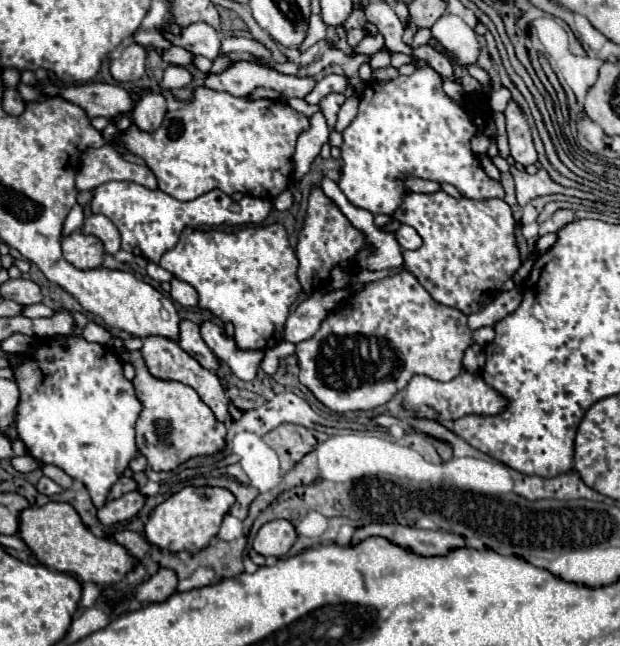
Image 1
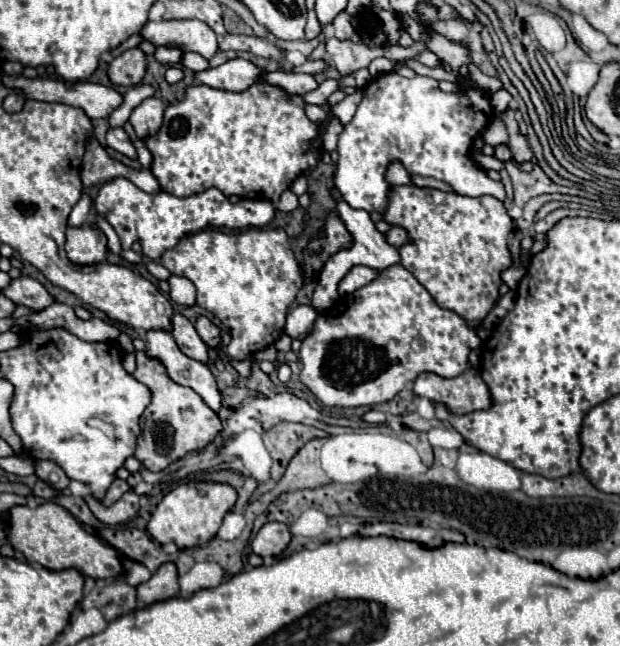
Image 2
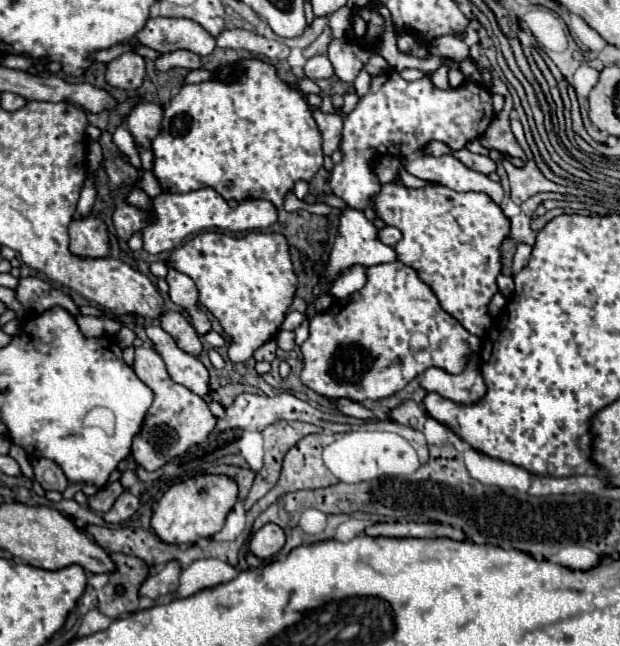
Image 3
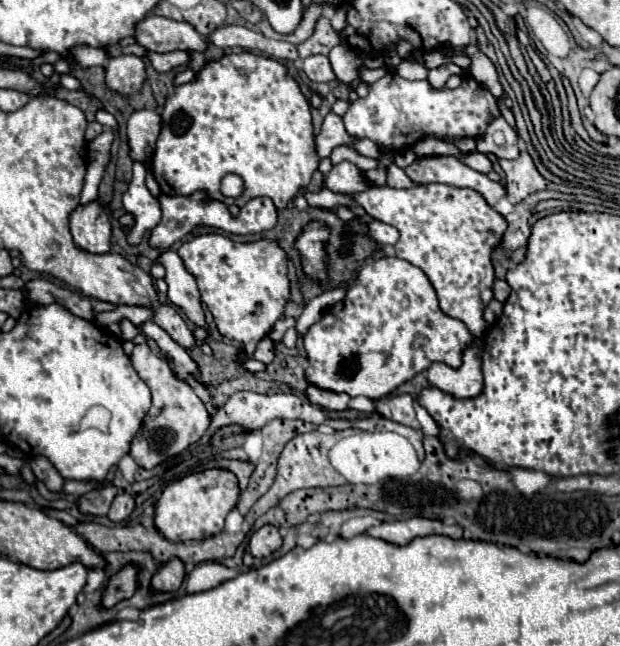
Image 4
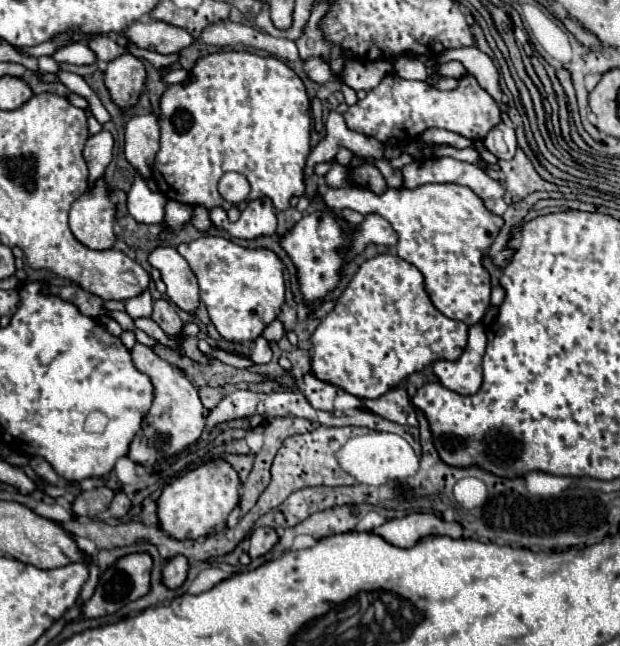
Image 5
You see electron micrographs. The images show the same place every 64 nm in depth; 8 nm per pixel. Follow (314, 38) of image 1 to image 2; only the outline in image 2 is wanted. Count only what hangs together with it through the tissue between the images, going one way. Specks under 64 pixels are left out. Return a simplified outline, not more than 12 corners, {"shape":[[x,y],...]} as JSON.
{"shape":[[307,11],[305,39],[316,38],[322,25],[314,11]]}

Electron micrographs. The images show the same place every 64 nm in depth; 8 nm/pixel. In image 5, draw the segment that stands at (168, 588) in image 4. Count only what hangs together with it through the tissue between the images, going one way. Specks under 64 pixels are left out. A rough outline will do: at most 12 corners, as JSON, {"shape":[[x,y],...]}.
{"shape":[[174,556],[162,570],[166,588],[176,590],[188,574],[188,560]]}

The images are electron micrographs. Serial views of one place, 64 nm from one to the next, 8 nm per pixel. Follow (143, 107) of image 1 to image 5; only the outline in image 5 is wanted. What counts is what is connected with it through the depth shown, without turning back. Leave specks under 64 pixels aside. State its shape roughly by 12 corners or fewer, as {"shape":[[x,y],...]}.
{"shape":[[158,116],[126,124],[126,160],[148,180],[158,152]]}

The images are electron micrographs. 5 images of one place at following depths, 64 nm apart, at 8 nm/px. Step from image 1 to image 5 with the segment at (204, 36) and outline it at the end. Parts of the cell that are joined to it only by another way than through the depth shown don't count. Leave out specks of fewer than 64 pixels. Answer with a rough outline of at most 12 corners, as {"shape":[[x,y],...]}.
{"shape":[[162,20],[134,22],[124,36],[138,48],[174,54],[192,34]]}

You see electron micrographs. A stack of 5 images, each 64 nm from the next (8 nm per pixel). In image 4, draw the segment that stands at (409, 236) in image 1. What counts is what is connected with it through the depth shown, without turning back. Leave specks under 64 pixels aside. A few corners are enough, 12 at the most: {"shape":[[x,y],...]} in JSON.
{"shape":[[374,220],[370,236],[382,246],[396,244],[398,230]]}

